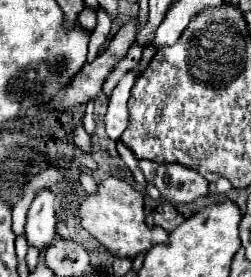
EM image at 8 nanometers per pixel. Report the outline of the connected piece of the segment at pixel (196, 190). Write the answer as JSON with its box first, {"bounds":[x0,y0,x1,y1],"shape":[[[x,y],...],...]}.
{"bounds":[140,161,210,203],"shape":[[[140,161],[140,167],[146,175],[146,181],[156,185],[162,197],[170,199],[172,203],[192,203],[198,197],[206,197],[210,193],[208,181],[184,165]]]}

